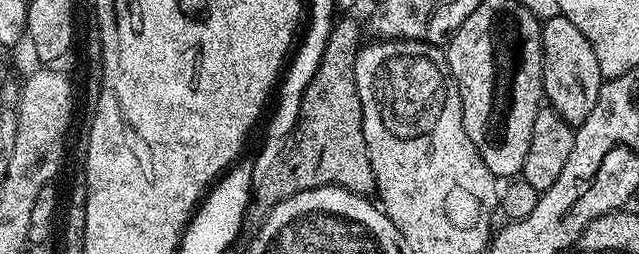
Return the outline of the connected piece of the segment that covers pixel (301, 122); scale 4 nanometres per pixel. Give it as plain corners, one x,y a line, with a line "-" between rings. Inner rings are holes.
342,16
330,28
328,44
324,44
324,56
320,56
320,64
316,68
316,76
304,88
304,96
300,100
298,123
283,142
276,148
270,148
267,154
255,157
252,172
250,203
247,204
246,215
243,216
242,229
247,235
257,234
264,220
280,204
280,200
288,200
296,192
304,192
321,186
343,186
354,194
370,196
375,193
374,173
368,160
368,148
364,144
364,128
362,127
362,105
360,92
356,88
356,60
363,45
362,30
354,16

